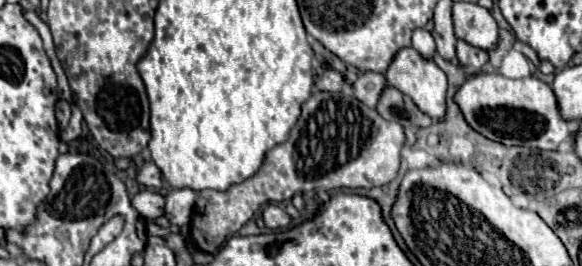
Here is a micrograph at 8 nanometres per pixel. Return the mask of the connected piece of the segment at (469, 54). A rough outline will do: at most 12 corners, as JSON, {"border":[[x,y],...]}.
{"border":[[458,41],[460,65],[474,71],[488,63],[488,51]]}

